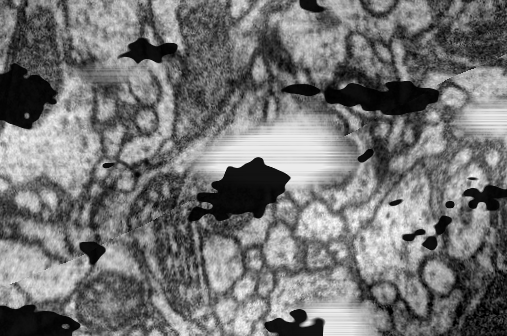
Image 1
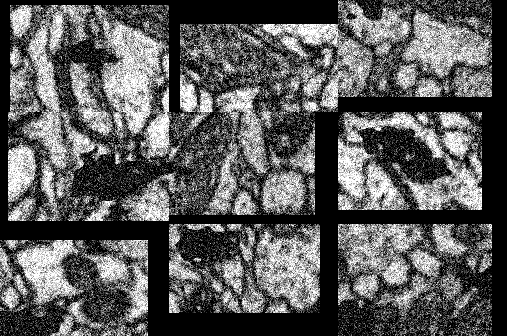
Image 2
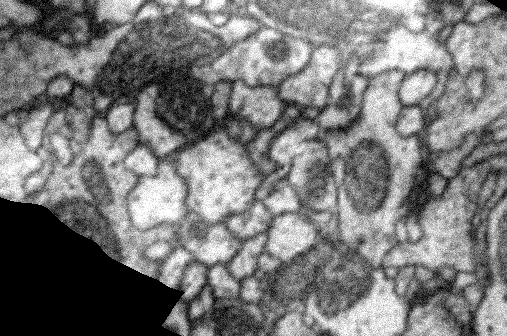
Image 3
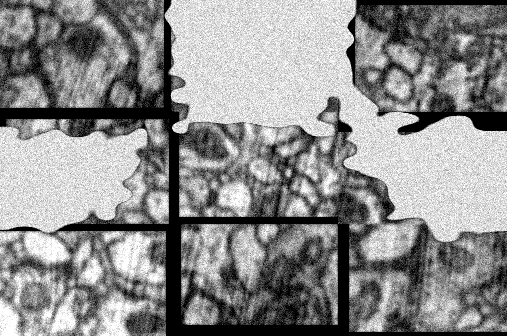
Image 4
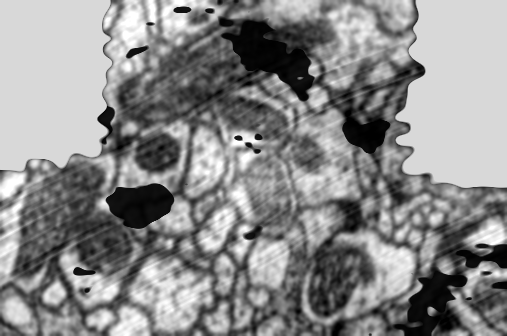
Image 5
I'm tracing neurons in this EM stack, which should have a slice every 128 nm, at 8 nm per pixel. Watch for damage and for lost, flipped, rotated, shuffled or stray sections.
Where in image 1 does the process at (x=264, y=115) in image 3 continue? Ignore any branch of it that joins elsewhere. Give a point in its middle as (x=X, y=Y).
(x=316, y=224)

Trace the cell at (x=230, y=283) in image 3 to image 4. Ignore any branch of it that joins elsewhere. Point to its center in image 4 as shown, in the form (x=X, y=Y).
(x=300, y=184)

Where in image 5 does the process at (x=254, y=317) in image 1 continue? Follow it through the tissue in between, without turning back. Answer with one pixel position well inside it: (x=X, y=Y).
(x=241, y=312)

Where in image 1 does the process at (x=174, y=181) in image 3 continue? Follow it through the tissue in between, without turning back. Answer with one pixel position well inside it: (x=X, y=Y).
(x=370, y=319)

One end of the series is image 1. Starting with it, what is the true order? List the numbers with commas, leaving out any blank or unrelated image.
1, 2, 4, 5, 3

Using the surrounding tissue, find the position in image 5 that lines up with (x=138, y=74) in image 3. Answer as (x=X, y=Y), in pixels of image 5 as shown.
(x=51, y=237)

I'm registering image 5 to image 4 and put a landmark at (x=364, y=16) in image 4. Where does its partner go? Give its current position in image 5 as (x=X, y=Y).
(x=339, y=42)

